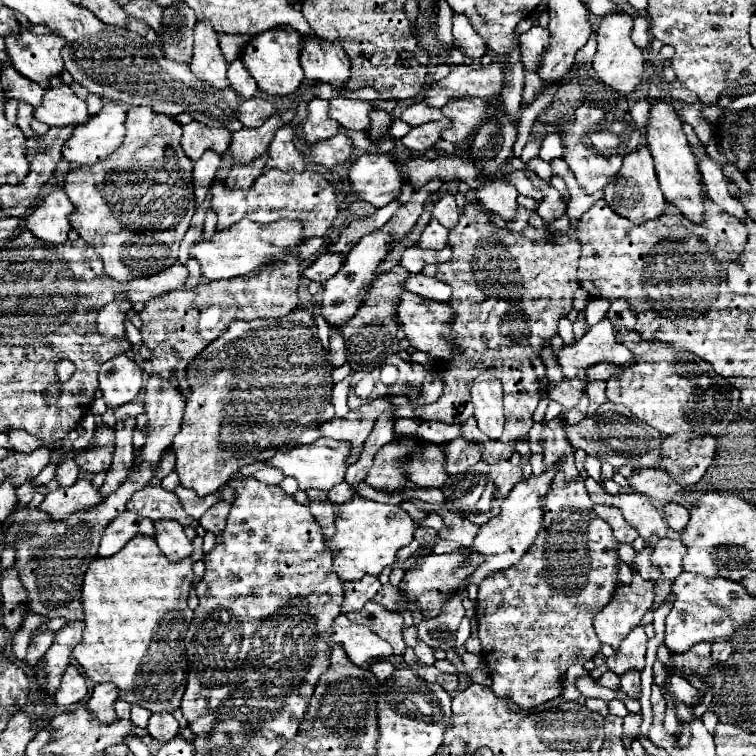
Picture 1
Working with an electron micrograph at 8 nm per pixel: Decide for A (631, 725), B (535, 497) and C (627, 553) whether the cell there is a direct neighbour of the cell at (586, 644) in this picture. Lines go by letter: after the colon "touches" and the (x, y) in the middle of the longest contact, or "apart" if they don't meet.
A: apart
B: touches (535, 536)
C: touches (617, 553)

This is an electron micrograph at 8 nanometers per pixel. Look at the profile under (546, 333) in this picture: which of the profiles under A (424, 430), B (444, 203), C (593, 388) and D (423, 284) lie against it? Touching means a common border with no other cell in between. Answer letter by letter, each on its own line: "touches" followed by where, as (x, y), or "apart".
A: touches (446, 422)
B: touches (457, 220)
C: apart
D: touches (445, 283)

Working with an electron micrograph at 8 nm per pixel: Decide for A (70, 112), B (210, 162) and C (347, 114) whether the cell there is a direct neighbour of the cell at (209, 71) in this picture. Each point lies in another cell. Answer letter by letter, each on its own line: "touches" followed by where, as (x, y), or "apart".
A: apart
B: apart
C: apart

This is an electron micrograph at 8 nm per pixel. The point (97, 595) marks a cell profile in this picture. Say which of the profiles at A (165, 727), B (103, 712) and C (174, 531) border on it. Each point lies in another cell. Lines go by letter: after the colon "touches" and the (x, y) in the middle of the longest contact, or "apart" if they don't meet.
A: touches (163, 710)
B: touches (112, 684)
C: touches (164, 553)

